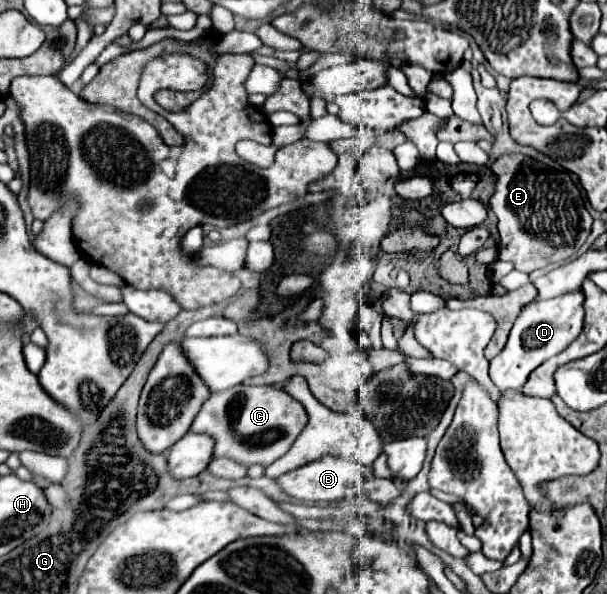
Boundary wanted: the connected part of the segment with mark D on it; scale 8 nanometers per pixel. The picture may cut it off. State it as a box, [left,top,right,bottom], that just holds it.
[490,290,584,390]

